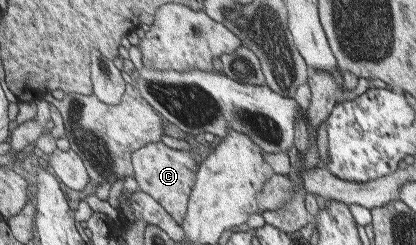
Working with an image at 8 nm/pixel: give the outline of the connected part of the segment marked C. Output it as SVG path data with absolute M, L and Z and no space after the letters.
M163 142L149 144L133 153L135 177L140 190L156 198L180 225L187 217L189 200L200 169L200 163L195 162L193 156L194 152L191 150L173 149Z

